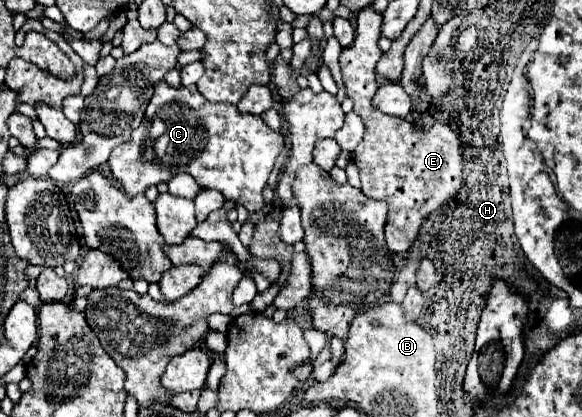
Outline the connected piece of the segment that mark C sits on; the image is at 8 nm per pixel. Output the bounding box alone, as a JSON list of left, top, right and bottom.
[107,81,283,213]

